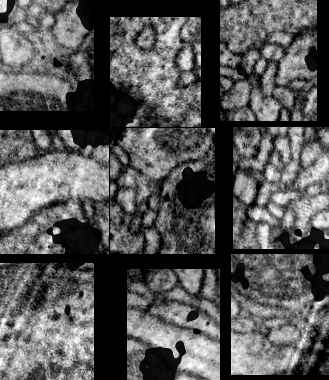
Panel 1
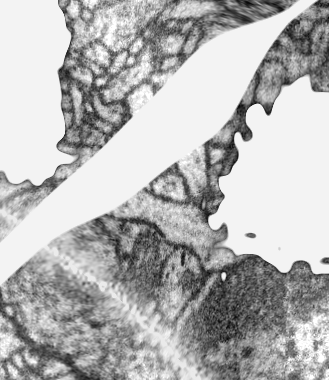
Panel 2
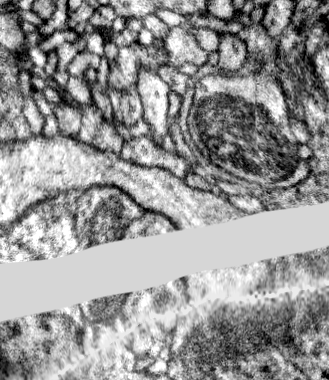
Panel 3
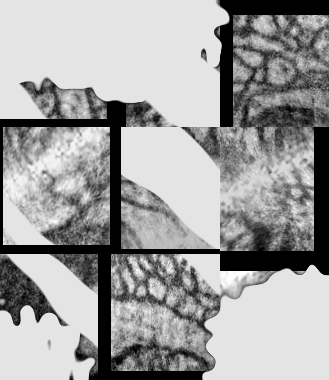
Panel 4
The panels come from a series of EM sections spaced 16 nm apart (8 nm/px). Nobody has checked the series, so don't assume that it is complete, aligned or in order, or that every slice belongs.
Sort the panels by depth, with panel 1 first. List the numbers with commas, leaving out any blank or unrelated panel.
1, 3, 4, 2

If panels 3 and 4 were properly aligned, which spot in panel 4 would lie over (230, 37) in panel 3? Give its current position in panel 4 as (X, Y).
(275, 55)

